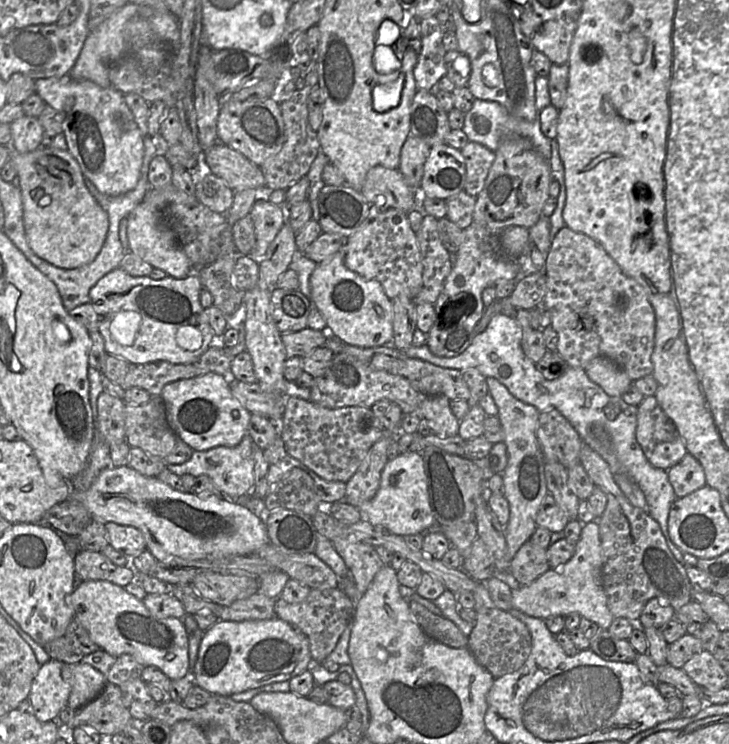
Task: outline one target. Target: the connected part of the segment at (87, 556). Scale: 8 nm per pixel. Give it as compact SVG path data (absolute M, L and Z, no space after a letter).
M79 551L74 557L77 576L83 581L106 580L125 587L136 580L136 571L130 566L118 566L102 552Z

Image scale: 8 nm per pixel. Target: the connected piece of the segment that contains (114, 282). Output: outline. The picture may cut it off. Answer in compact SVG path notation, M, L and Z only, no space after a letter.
M120 267L110 271L89 291L90 302L99 316L98 331L103 337L105 351L136 364L158 361L190 363L196 360L217 342L200 303L202 287L199 272L191 272L182 279L168 275L156 280L149 276L131 276Z

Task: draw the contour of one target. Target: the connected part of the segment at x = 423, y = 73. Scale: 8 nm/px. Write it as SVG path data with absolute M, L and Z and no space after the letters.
M436 16L420 20L421 51L414 68L414 77L418 89L431 90L445 75L446 50L443 46L445 29L441 27Z

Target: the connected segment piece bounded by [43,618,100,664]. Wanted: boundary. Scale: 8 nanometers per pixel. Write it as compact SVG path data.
M75 618L70 621L61 637L48 642L43 648L50 659L61 661L64 664L79 663L84 656L100 649Z

